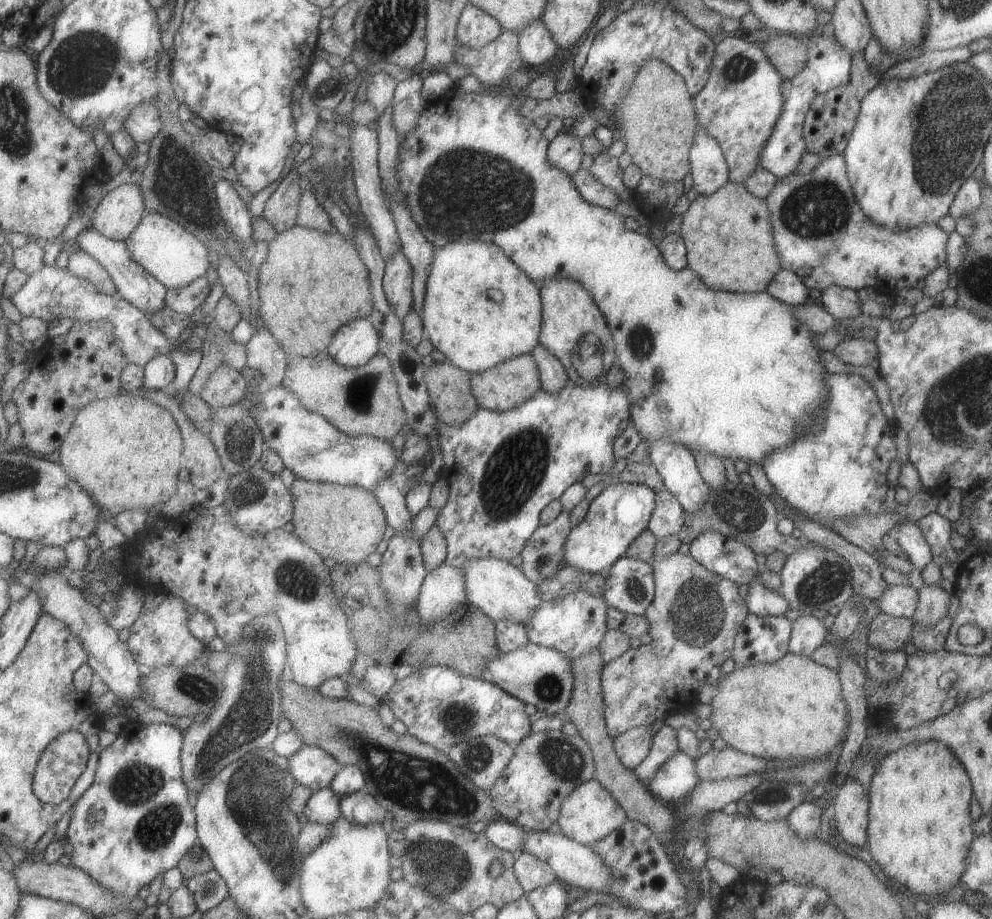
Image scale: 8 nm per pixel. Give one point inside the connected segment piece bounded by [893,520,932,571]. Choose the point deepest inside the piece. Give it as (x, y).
(907, 535)

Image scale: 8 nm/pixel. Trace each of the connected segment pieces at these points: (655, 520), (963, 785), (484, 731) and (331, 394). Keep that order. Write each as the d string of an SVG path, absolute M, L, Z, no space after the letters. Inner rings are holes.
M667 490L655 493L653 512L648 522L649 532L655 536L655 540L676 536L687 515L687 508Z
M935 740L900 746L879 760L867 790L855 780L846 780L840 786L833 799L834 830L852 846L869 849L881 872L913 892L913 896L915 892L925 897L941 894L959 882L967 866L965 858L974 835L969 816L971 792L965 769L947 746Z
M445 665L425 667L398 680L388 697L388 706L406 725L408 734L444 752L471 737L493 735L518 745L532 733L524 700L488 680L465 676Z
M328 351L315 356L292 355L288 357L287 376L282 384L301 398L301 404L307 410L325 416L349 436L375 436L392 442L401 433L403 424L408 423L408 412L401 400L393 364L381 352L371 362L357 368L337 364Z

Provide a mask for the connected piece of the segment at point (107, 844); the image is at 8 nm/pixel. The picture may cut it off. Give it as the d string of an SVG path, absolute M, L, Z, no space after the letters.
M130 720L125 725L123 732L119 733L117 738L108 747L103 749L95 783L93 783L92 786L85 791L85 794L75 802L75 806L73 806L71 810L69 824L65 832L67 835L67 843L74 849L73 855L70 858L71 864L75 865L77 868L82 868L87 874L91 874L99 884L103 884L103 886L109 888L111 892L115 892L115 894L125 894L125 896L131 898L131 900L135 900L142 888L148 888L149 884L151 884L157 876L163 876L168 870L178 866L181 860L184 859L184 856L187 855L196 844L200 843L194 799L183 780L183 748L184 735L181 734L181 729L174 725L167 723L143 724L143 722L138 720Z

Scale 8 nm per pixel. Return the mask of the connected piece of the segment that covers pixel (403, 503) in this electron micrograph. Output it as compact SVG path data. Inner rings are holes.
M390 476L375 488L374 493L385 509L391 532L396 534L405 532L413 522L413 514L407 506L406 495L397 488L397 484Z

